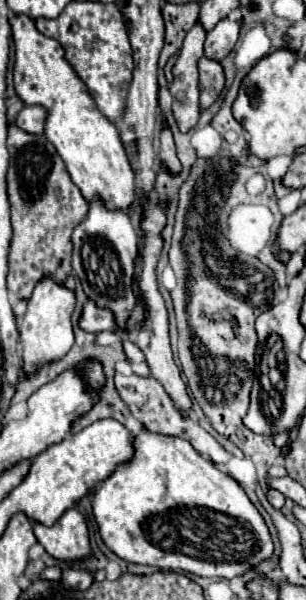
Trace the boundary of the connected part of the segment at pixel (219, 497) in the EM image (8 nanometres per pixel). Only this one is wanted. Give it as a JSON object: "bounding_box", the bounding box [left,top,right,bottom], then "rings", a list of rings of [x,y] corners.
{"bounding_box":[91,430,273,578],"rings":[[[141,430],[133,442],[135,456],[131,462],[117,466],[115,474],[97,486],[91,500],[99,534],[109,550],[127,562],[221,578],[243,576],[247,570],[253,570],[261,560],[273,554],[267,524],[241,486],[221,472],[211,460],[203,458],[187,440]]]}

